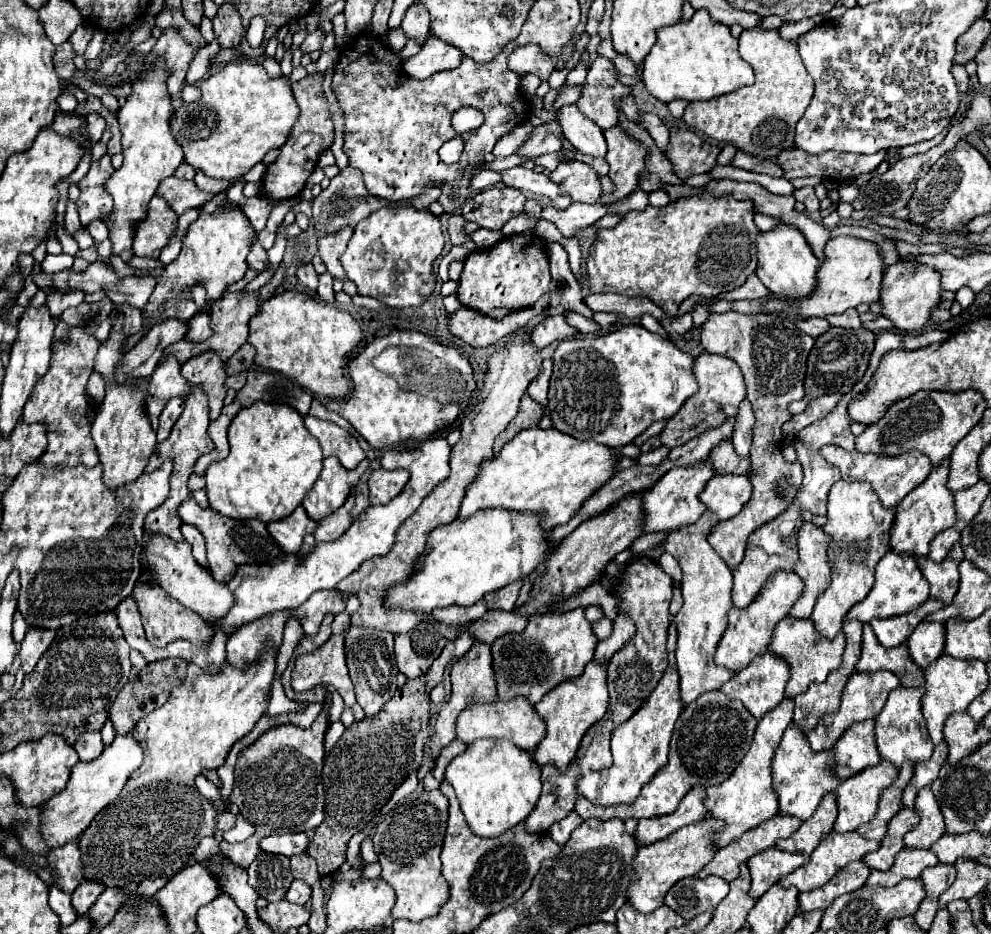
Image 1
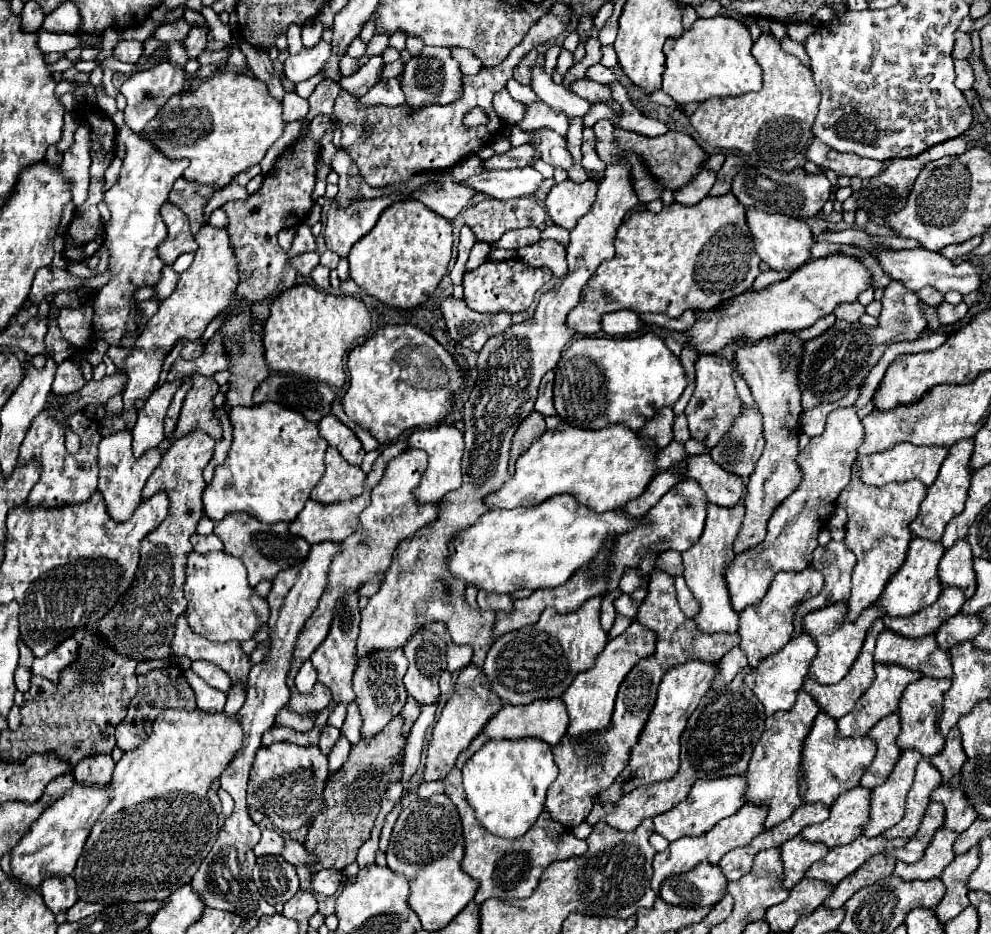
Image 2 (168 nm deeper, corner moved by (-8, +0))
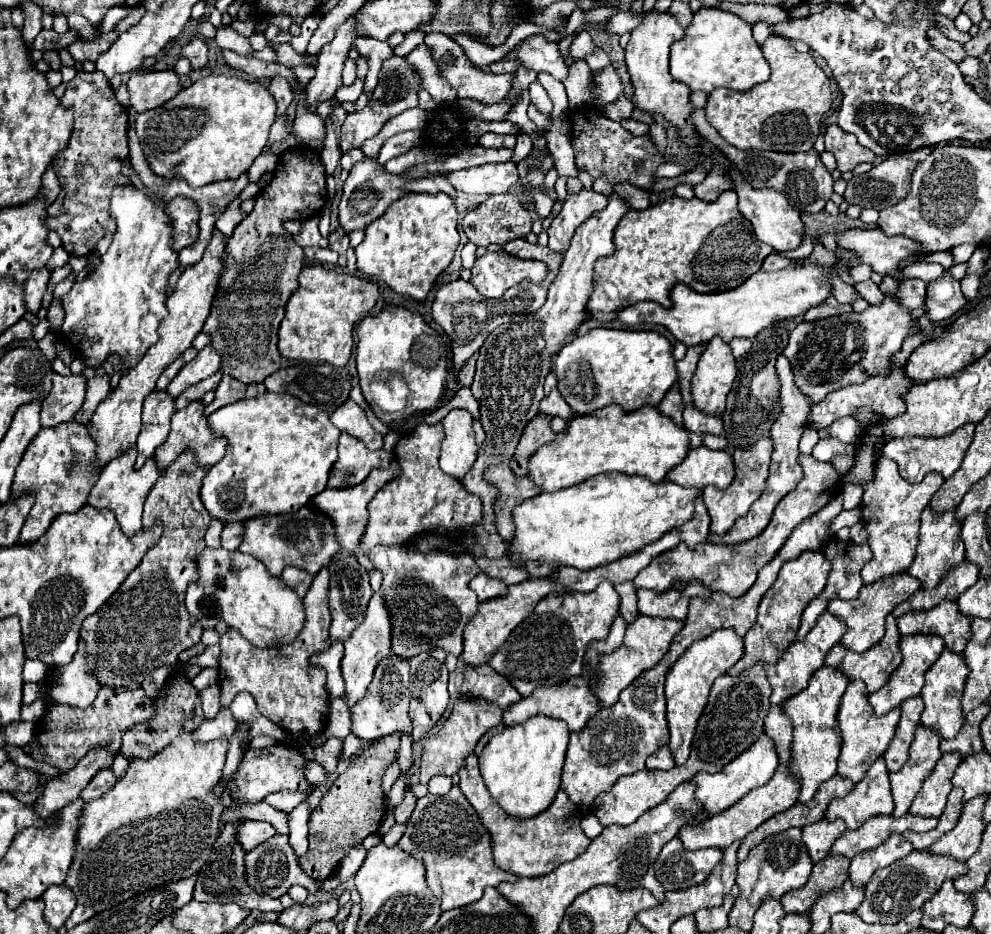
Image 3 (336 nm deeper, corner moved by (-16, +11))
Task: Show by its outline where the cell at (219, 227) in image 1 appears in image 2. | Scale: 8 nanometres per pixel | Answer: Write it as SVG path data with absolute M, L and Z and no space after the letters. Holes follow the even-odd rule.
M202 225L200 231L194 235L194 239L198 241L198 251L194 255L192 265L180 273L180 281L174 289L174 293L164 299L160 303L160 311L146 323L146 327L142 329L140 337L136 339L136 343L132 347L124 347L124 349L116 349L110 347L108 349L108 357L112 359L112 363L116 365L118 371L124 371L128 375L128 383L124 383L124 391L122 391L122 401L124 401L124 409L120 415L106 415L100 423L100 435L110 435L112 431L122 431L124 427L132 429L136 423L136 407L134 403L138 399L148 399L150 393L154 391L160 371L162 371L162 363L164 357L172 351L172 347L182 341L198 341L206 329L206 325L224 311L224 307L234 299L234 291L238 285L238 263L234 255L234 249L230 247L228 241L228 233L224 229L214 229L212 225Z

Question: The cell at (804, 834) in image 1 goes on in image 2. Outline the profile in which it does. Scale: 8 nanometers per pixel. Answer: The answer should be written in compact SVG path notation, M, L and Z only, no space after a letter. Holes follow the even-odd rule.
M858 785L834 801L830 807L830 819L806 827L800 835L806 841L820 841L830 849L852 843L862 835L864 823L868 823L868 803L870 789Z

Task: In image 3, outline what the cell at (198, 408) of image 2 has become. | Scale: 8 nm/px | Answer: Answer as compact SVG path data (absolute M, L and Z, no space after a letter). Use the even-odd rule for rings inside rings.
M196 400L196 402L188 404L186 408L174 412L174 416L172 416L172 430L170 430L170 434L168 434L168 440L166 440L160 448L156 448L156 454L154 454L156 460L158 460L160 472L164 472L164 470L168 468L168 464L172 464L172 460L174 460L182 450L186 450L186 448L196 450L198 462L200 462L200 464L206 464L206 466L216 464L216 462L224 456L224 452L226 452L226 438L216 436L214 430L210 428L208 418L204 416L204 404L202 404L202 400Z

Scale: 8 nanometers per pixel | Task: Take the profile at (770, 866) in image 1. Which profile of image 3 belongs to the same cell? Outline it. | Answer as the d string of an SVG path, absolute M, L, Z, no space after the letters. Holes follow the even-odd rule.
M820 820L816 824L802 828L802 840L808 848L808 854L812 858L812 864L818 864L824 860L832 848L832 844L846 832L846 824L842 820L826 822Z

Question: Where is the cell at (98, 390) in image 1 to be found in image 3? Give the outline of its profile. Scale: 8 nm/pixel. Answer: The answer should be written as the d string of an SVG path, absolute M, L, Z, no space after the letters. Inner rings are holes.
M54 372L52 390L42 402L40 412L42 426L74 420L74 414L82 408L84 398L86 398L86 378L82 374L60 376Z

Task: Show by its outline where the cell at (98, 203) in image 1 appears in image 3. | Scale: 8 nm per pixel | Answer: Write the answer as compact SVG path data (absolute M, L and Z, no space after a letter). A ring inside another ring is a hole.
M96 70L96 72L78 72L66 86L66 94L60 98L60 104L64 108L72 108L74 110L74 130L70 136L68 146L56 156L54 160L54 170L60 178L60 182L66 188L66 200L62 206L62 212L58 218L48 218L48 228L58 232L62 238L62 246L70 256L90 256L98 244L100 238L104 238L106 232L114 232L116 224L110 218L110 196L108 192L104 194L102 188L110 188L116 184L128 184L130 180L126 176L120 174L120 166L122 162L128 158L128 110L114 98L114 90L108 82L108 78Z

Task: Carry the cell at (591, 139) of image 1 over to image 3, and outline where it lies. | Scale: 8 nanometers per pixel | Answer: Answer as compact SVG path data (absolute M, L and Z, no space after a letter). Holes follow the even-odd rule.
M534 34L522 42L518 50L518 60L522 60L526 68L536 70L538 74L548 72L560 82L568 76L568 66L558 50L558 44L546 40L544 34Z

